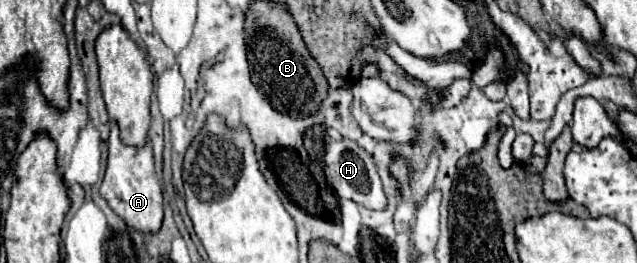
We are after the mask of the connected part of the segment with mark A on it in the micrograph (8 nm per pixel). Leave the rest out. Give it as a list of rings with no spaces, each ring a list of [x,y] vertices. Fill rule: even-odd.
[[[114,121],[110,123],[108,165],[100,187],[100,195],[106,199],[110,209],[126,221],[128,227],[140,233],[156,233],[160,229],[164,219],[164,209],[162,209],[162,189],[152,163],[152,145],[148,143],[144,145],[144,149],[132,149],[124,145],[118,137],[118,125]]]

